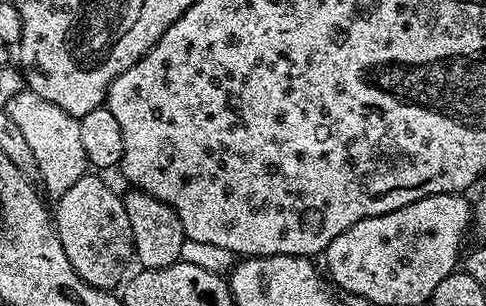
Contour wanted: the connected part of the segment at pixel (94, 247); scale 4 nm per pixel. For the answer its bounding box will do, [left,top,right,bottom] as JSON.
[55,174,134,290]

